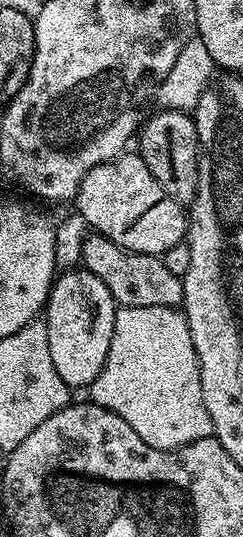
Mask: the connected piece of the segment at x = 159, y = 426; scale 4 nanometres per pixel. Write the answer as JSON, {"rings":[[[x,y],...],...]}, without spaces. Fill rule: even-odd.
{"rings":[[[119,306],[103,371],[89,387],[90,401],[121,416],[145,444],[175,450],[212,437],[211,417],[201,396],[199,361],[189,324],[173,306]]]}

